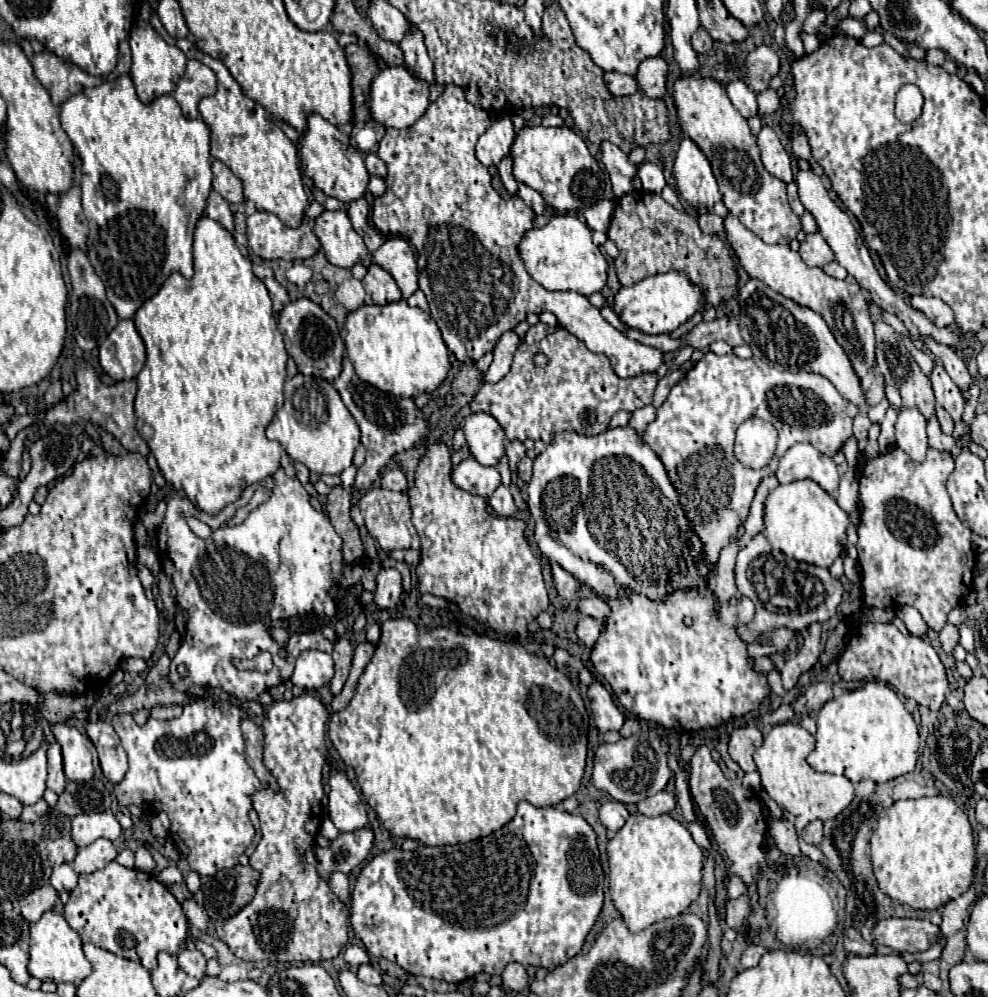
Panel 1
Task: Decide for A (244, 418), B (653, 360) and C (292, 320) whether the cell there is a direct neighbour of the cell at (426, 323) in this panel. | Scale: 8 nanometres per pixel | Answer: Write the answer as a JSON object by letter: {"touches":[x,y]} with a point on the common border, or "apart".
{"A":"apart","B":{"touches":[439,331]},"C":{"touches":[344,344]}}

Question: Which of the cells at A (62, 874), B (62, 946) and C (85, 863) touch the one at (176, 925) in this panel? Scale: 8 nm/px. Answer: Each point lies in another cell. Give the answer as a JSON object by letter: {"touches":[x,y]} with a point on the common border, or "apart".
{"A":{"touches":[77,883]},"B":{"touches":[72,927]},"C":{"touches":[98,869]}}

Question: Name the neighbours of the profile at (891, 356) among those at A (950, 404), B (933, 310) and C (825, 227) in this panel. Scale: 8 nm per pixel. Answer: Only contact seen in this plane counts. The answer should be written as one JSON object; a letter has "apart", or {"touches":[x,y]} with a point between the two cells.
{"A":{"touches":[932,388]},"B":"apart","C":{"touches":[873,300]}}

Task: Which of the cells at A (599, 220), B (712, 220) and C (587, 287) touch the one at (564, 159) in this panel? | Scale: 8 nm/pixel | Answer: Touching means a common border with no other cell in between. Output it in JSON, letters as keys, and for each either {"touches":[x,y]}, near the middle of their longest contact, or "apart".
{"A":{"touches":[592,205]},"B":"apart","C":{"touches":[565,213]}}

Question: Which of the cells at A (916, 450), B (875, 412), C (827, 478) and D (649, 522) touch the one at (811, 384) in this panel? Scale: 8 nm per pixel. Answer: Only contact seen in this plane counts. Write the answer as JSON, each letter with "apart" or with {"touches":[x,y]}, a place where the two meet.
{"A":"apart","B":"apart","C":{"touches":[801,442]},"D":{"touches":[679,499]}}

